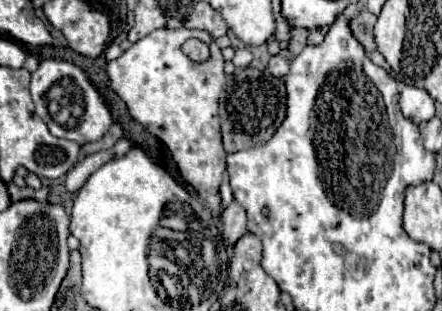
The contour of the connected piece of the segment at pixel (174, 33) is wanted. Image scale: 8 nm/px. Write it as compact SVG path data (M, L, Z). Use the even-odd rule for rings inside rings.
M158 28L150 32L148 36L134 42L128 50L122 52L120 58L110 60L106 64L106 74L110 78L112 90L118 94L118 98L128 106L128 112L134 120L138 120L150 134L160 138L174 162L178 164L178 170L182 178L198 192L198 196L204 200L204 206L212 212L212 216L220 216L220 182L222 174L226 170L226 152L222 148L222 136L220 136L220 116L218 116L218 98L224 92L226 74L224 74L224 58L220 48L216 46L214 38L208 32L202 30L190 30L190 28ZM188 38L198 38L210 46L210 60L194 62L190 60L180 46Z

